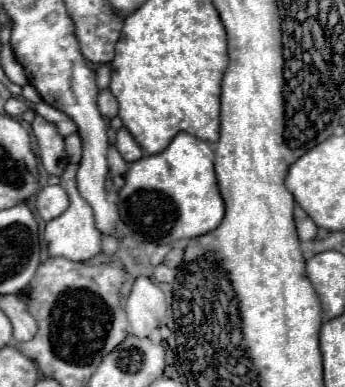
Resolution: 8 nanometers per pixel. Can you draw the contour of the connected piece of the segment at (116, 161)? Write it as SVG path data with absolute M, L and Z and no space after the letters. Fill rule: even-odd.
M115 145L109 147L109 151L107 151L107 161L109 161L111 177L115 177L115 175L123 175L123 173L127 171L127 163L125 163L125 159L119 155L119 151L115 149Z

